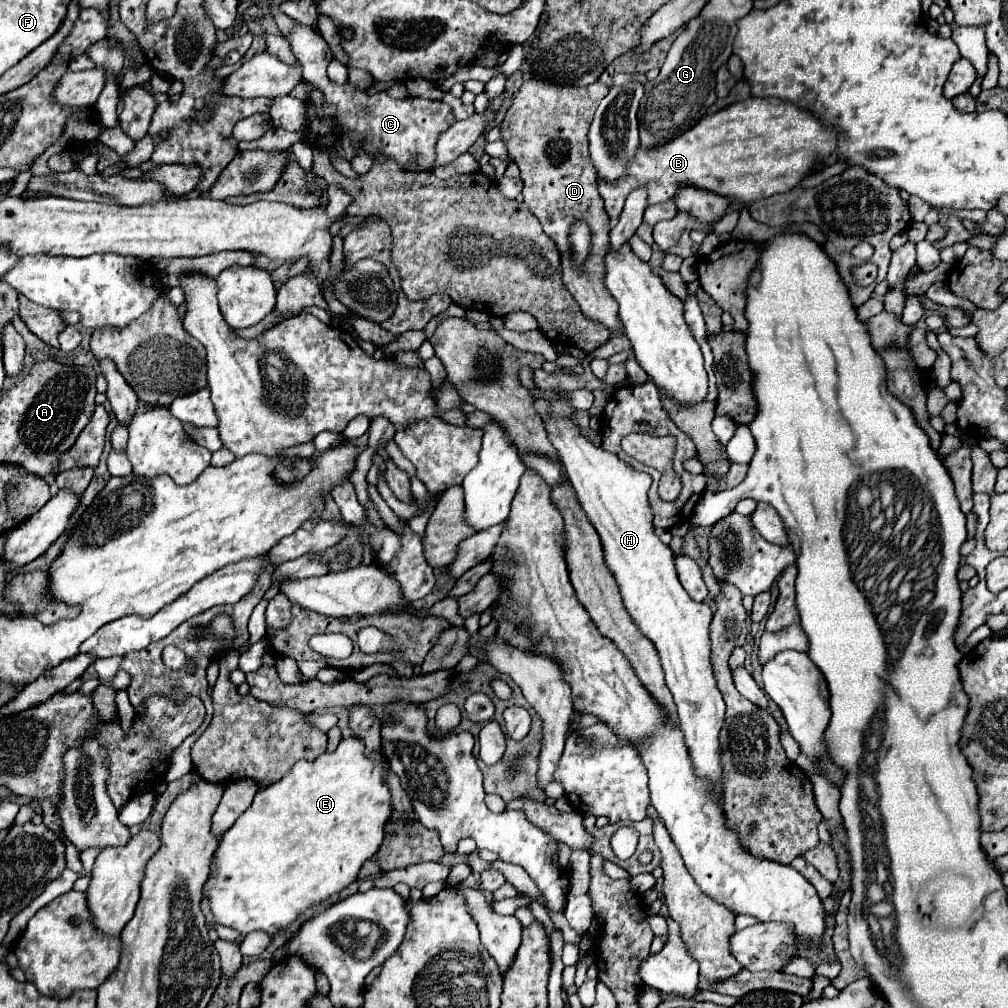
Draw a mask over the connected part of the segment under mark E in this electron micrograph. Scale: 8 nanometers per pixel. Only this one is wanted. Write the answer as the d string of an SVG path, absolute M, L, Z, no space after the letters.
M342 738L334 752L324 752L314 762L298 760L282 780L256 792L252 806L224 832L216 850L218 872L204 886L218 924L232 926L242 936L252 930L276 934L310 904L330 898L358 878L362 864L380 850L384 828L392 816L390 788L384 784L386 756L380 750L366 756L364 750L360 738Z

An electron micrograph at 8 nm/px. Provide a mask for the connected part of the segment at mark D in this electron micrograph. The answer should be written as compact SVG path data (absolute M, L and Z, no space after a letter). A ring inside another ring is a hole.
M526 80L520 92L514 96L512 106L506 110L500 122L502 140L508 146L510 158L518 164L524 180L524 204L540 220L544 232L558 244L562 254L564 284L580 304L584 316L610 328L612 334L622 334L622 322L618 318L618 304L612 300L602 284L604 278L604 254L608 250L608 226L610 218L604 212L604 200L598 194L596 172L588 160L588 126L600 104L608 94L608 86L594 82L586 88L562 88L540 80ZM574 220L586 220L592 228L592 256L586 260L586 274L578 276L572 270L568 254L568 228Z

